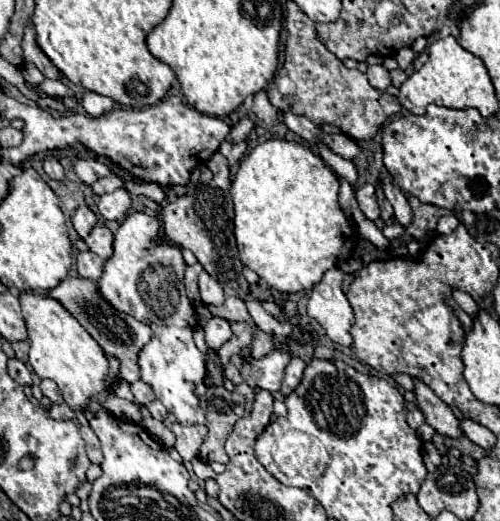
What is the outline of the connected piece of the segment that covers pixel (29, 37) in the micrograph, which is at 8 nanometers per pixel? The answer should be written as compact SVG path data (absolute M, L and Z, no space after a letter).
M29 25L23 37L23 53L25 53L25 61L33 63L47 79L61 79L59 69L49 61L49 57L41 51L41 47L37 45L35 39L35 29Z

